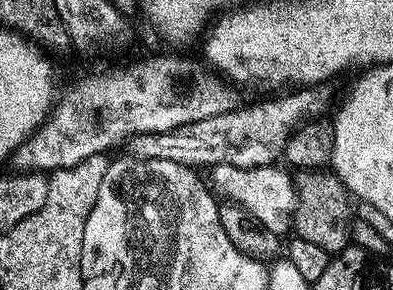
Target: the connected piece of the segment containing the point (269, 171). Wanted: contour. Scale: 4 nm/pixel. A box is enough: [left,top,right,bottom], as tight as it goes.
[210,164,297,238]

